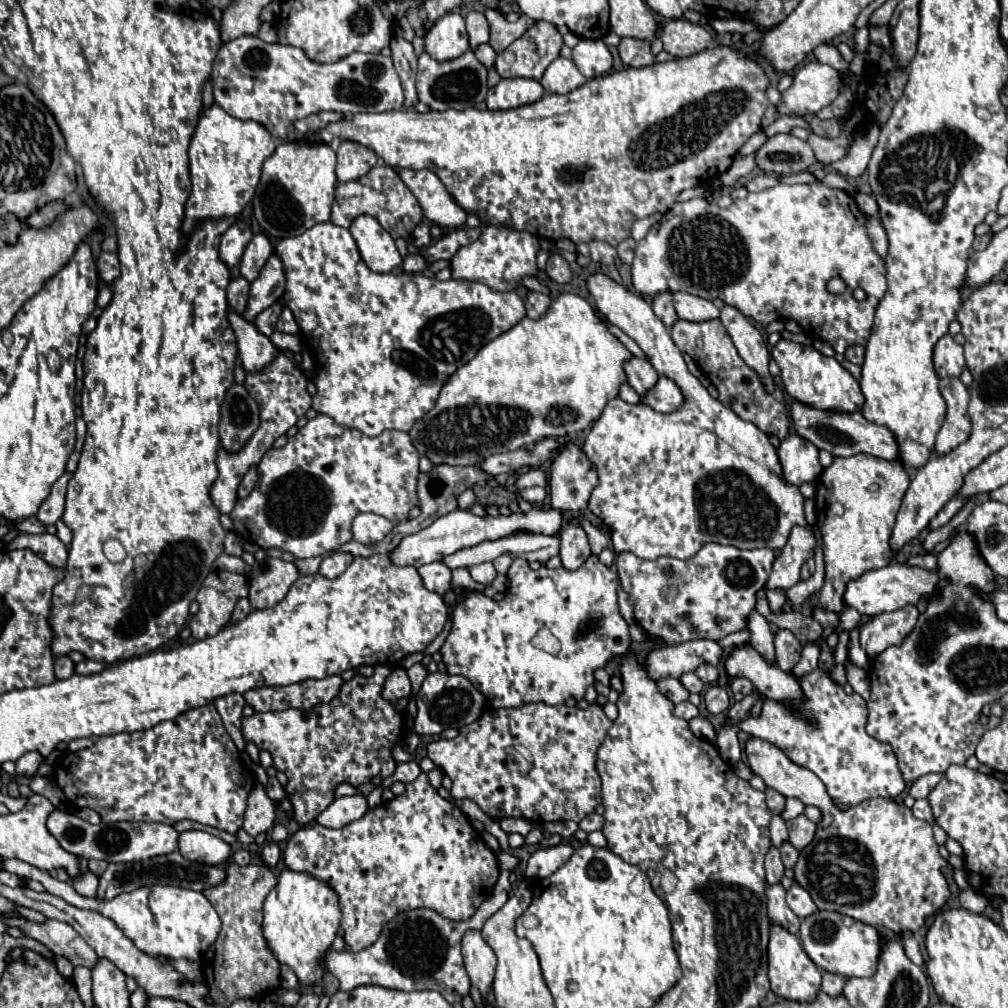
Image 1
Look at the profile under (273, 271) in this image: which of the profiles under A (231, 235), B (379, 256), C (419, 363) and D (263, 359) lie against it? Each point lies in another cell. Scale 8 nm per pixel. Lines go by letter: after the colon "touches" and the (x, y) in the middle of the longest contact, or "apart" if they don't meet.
A: apart
B: apart
C: touches (283, 272)
D: touches (245, 319)

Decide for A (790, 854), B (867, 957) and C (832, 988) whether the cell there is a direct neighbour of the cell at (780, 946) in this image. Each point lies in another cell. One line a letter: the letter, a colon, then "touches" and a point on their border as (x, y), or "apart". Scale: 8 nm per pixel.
A: apart
B: touches (806, 953)
C: touches (821, 978)

